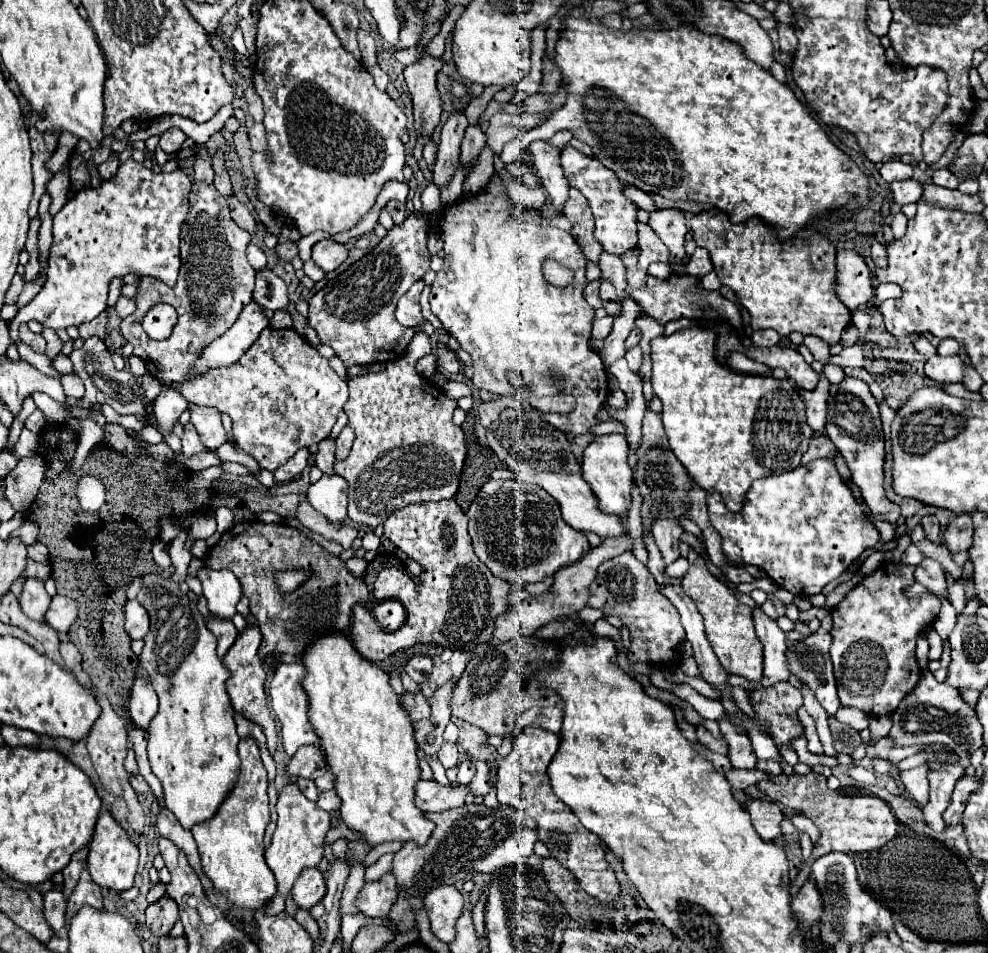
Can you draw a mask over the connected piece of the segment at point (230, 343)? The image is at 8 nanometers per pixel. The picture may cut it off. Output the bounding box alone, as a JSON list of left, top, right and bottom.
[194,299,268,373]

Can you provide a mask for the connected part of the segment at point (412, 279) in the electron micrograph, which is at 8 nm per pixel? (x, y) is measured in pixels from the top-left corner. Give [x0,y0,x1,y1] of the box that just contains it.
[308,211,430,365]

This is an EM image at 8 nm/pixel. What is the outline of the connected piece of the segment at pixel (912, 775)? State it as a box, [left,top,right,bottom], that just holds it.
[900,765,928,807]

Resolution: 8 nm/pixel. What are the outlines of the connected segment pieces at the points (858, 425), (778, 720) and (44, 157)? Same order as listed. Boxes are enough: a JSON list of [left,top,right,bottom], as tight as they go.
[[826,379,900,525],[748,681,804,747],[28,115,58,217]]

